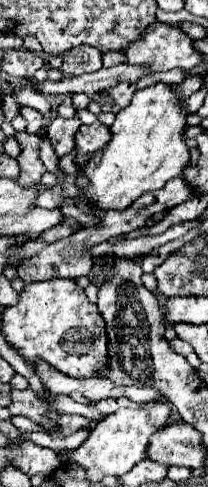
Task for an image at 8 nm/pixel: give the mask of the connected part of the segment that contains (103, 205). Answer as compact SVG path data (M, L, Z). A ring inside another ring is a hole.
M155 84L145 90L137 90L127 108L123 108L111 128L111 140L105 150L99 150L89 158L81 168L87 176L89 186L85 190L77 188L75 176L65 176L63 182L53 188L43 190L37 196L37 206L55 210L63 208L65 202L79 204L81 196L99 212L125 210L129 208L143 192L163 188L171 178L183 174L183 168L189 164L189 148L183 138L187 126L187 114L181 108L181 100L169 84Z

